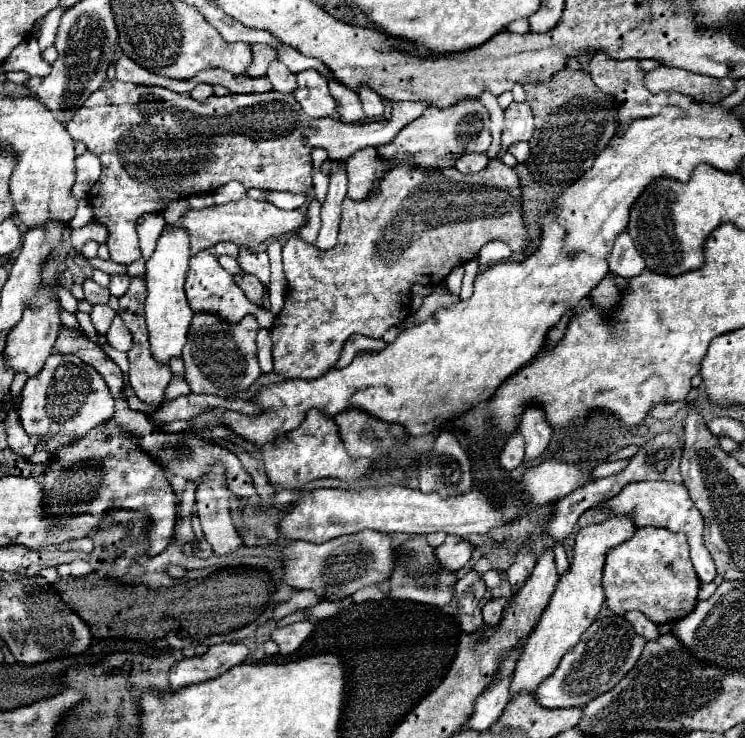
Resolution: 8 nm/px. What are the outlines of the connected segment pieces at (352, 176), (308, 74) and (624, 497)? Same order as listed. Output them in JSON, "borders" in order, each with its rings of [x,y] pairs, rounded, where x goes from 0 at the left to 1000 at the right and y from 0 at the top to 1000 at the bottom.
{"borders":[[[[501,201],[479,203],[474,211],[466,214],[466,238],[468,238],[468,255],[466,266],[471,271],[487,271],[498,252],[501,241],[514,230],[514,220],[503,209]]],[[[423,93],[399,100],[399,122],[393,130],[417,160],[447,160],[452,154],[452,144],[442,127],[439,114],[442,108]]],[[[847,653],[836,659],[836,664],[807,680],[807,691],[817,691],[823,699],[847,699],[852,713],[882,713],[882,715],[898,715],[901,721],[919,721],[928,740],[928,762],[933,767],[933,775],[944,791],[957,789],[960,762],[952,751],[952,745],[944,740],[944,699],[933,688],[933,683],[925,675],[925,667],[917,656],[901,656],[901,653]]]]}

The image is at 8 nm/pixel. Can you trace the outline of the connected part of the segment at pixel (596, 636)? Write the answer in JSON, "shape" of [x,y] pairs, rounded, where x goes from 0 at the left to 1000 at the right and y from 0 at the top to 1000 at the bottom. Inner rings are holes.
{"shape":[[[836,835],[801,837],[780,862],[780,870],[753,892],[748,908],[718,932],[715,943],[732,959],[785,957],[791,949],[820,935],[852,902],[866,873],[868,867],[855,859],[847,864],[847,846]]]}

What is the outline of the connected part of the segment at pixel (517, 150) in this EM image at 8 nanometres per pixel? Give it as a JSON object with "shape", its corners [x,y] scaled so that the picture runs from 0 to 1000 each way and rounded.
{"shape":[[[694,192],[683,198],[683,206],[694,214],[694,220],[705,220],[710,211],[710,195],[707,192]]]}

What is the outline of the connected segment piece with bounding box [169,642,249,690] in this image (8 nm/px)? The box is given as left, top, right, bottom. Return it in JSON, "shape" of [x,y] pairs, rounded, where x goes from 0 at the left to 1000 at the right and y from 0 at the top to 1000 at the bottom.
{"shape":[[[323,870],[289,873],[272,889],[248,892],[230,905],[230,935],[240,935],[254,927],[267,927],[283,919],[297,916],[302,908],[326,900],[334,886],[334,878]]]}

